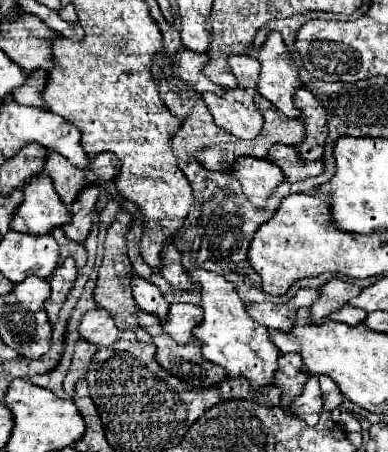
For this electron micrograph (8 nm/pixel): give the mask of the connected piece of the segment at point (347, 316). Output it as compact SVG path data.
M346 305L346 307L342 307L340 311L332 313L330 319L340 321L340 323L348 323L348 325L358 325L358 323L364 323L366 315L368 315L368 313L366 313L364 309L354 309L352 305Z

